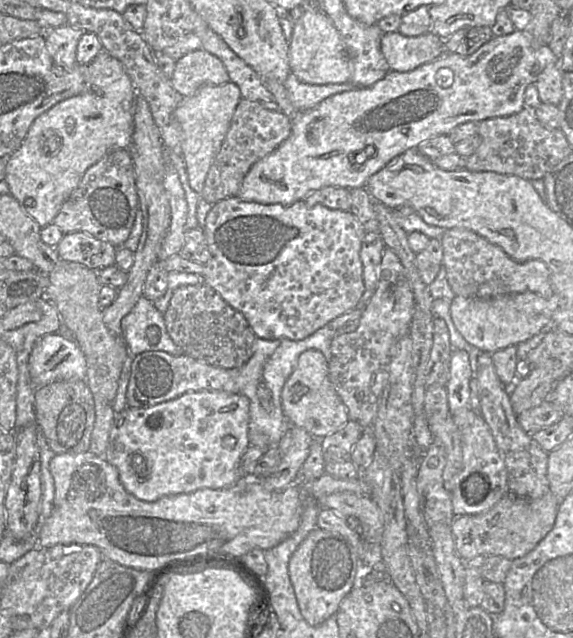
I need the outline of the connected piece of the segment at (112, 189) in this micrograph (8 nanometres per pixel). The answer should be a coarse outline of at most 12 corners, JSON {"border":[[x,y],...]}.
{"border":[[131,154],[88,168],[53,224],[121,248],[138,206]]}

